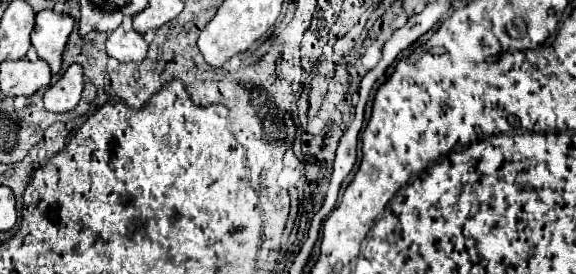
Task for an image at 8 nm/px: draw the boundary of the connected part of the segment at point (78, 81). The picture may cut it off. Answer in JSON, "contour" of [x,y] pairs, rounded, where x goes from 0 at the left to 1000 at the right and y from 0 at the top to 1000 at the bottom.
{"contour":[[[123,237],[106,288],[89,310],[78,347],[75,347],[75,376],[82,405],[92,412],[113,412],[134,391],[137,361],[141,361],[141,332],[144,332],[144,252],[141,237]]]}

